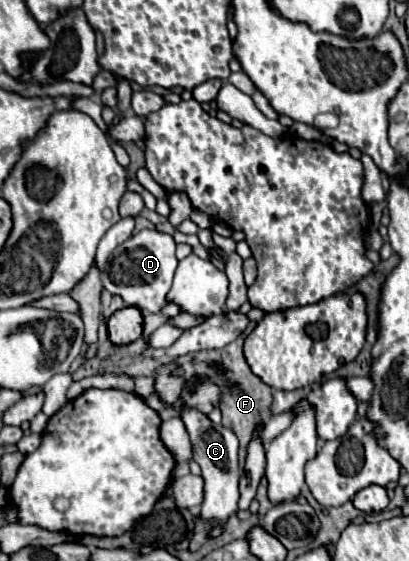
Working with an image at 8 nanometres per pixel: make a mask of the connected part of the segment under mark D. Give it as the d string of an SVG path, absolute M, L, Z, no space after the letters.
M143 229L131 235L129 241L115 247L109 259L109 267L107 271L103 271L101 279L103 287L109 293L121 295L125 299L125 305L135 305L139 309L159 313L159 309L167 305L165 293L169 291L175 269L177 269L177 257L175 257L173 237L157 229Z

